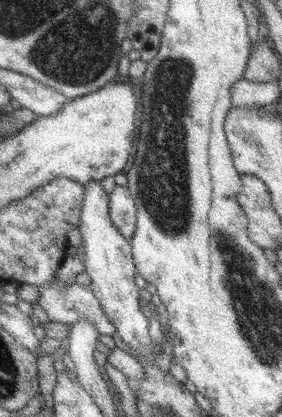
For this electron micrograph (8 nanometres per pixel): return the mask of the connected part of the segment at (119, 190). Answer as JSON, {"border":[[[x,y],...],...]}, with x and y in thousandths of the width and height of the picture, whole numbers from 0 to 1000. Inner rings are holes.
{"border":[[[415,446],[376,465],[387,528],[443,573],[457,576],[479,547],[482,494],[436,446]]]}

